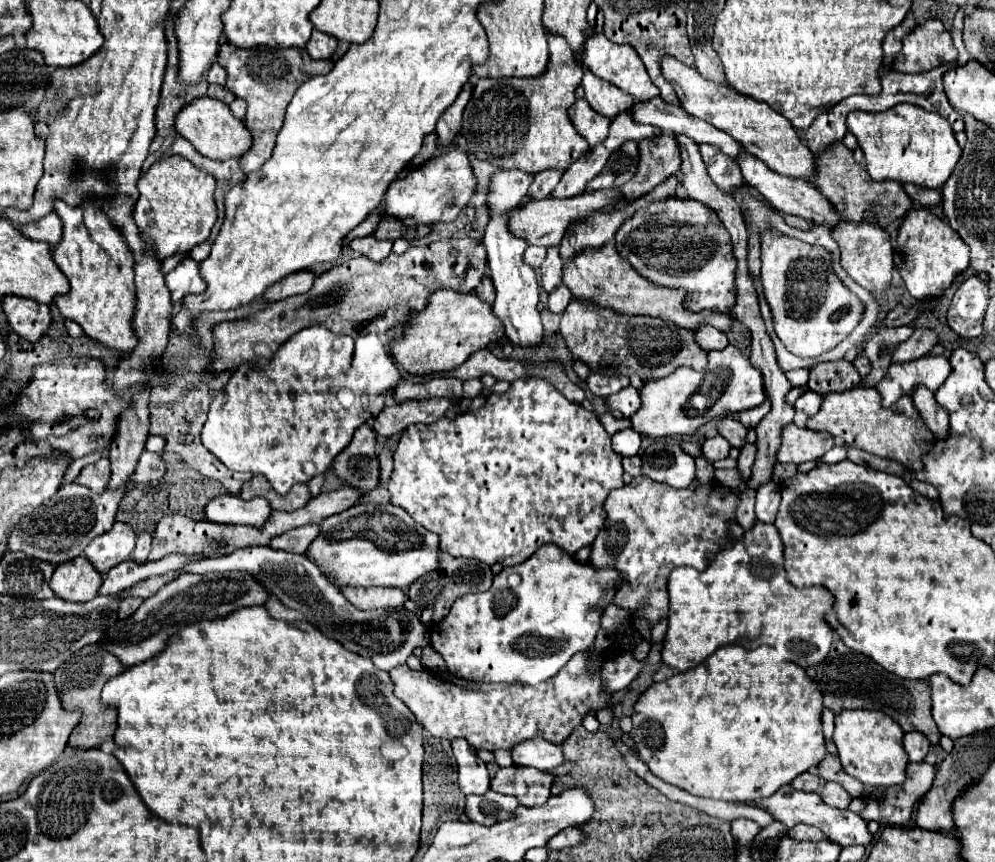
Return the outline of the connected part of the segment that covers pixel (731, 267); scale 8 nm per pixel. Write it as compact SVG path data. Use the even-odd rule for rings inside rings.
M664 199L652 203L622 223L616 233L616 249L648 281L686 289L686 309L732 311L736 301L736 257L732 255L732 241L726 227L706 205L694 199Z

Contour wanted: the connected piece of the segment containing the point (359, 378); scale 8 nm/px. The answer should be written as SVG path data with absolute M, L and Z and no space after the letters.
M324 325L302 329L290 337L274 353L266 371L252 371L250 367L238 367L228 385L216 393L208 419L202 429L204 447L220 459L232 471L250 471L254 475L266 475L278 495L286 495L292 485L306 483L310 477L302 465L306 461L316 463L316 473L324 473L334 457L348 445L356 427L366 423L384 409L386 397L400 381L400 373L388 351L376 333L368 333L354 341L346 335L336 335Z

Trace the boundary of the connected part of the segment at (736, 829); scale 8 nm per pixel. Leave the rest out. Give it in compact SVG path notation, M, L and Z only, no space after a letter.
M734 819L732 821L732 837L736 837L742 845L748 845L758 835L760 825L752 819Z

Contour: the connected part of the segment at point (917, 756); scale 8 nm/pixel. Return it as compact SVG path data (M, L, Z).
M910 731L904 735L904 751L908 753L910 761L924 761L926 753L930 751L930 741L922 733Z

